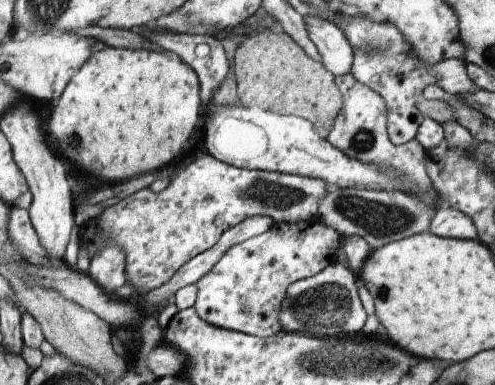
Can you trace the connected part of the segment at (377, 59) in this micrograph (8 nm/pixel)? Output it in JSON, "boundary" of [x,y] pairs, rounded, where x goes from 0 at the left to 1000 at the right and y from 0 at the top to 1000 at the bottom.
{"boundary":[[[665,42],[665,52],[681,62],[705,101],[715,125],[709,190],[723,213],[764,236],[782,265],[786,356],[798,374],[812,377],[840,353],[840,340],[859,309],[842,278],[842,249],[865,218],[879,216],[905,247],[933,247],[954,231],[966,231],[958,210],[943,195],[943,171],[933,153],[897,153],[879,169],[844,158],[828,140],[830,119],[810,91],[800,68],[776,55],[766,60],[747,47]]]}

